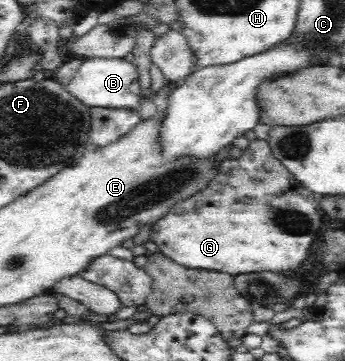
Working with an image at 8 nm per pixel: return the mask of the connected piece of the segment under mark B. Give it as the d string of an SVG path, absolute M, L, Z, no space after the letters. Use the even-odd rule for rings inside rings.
M80 57L80 66L66 88L73 97L88 107L130 108L138 110L142 102L139 97L137 66L116 57Z

